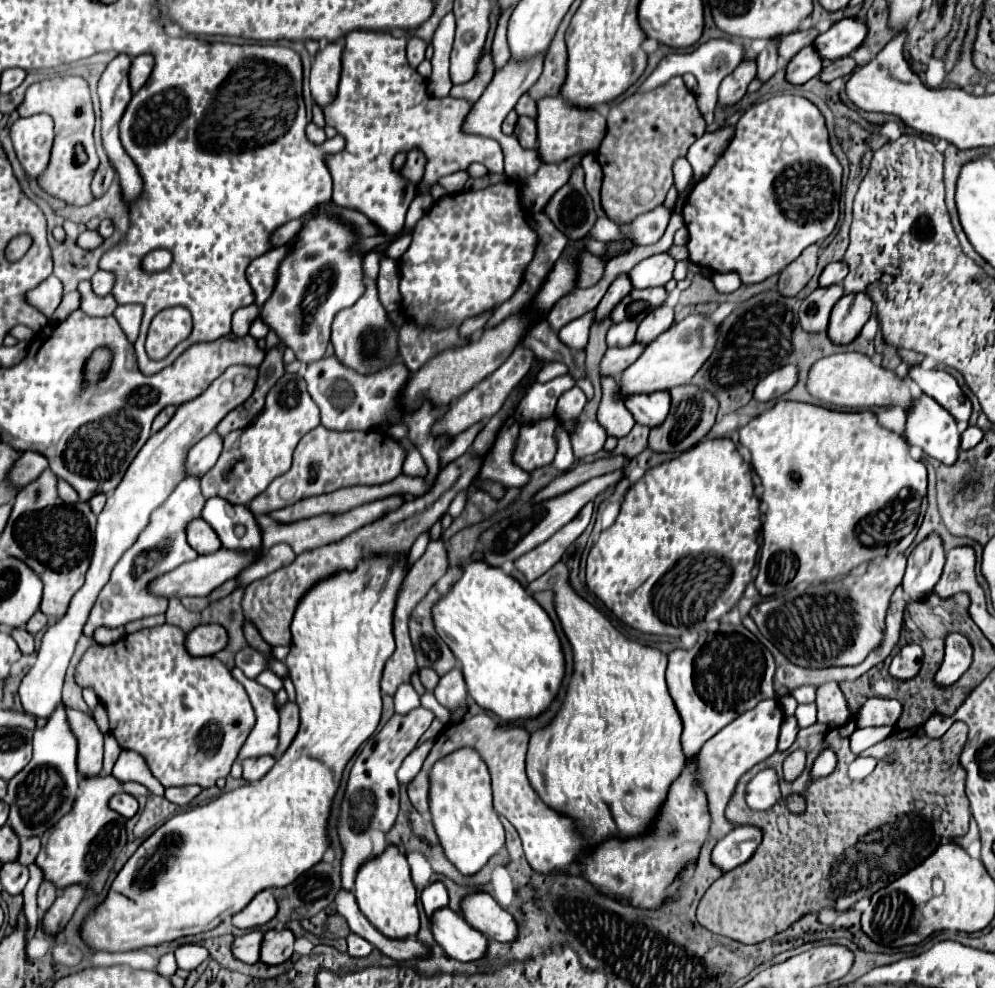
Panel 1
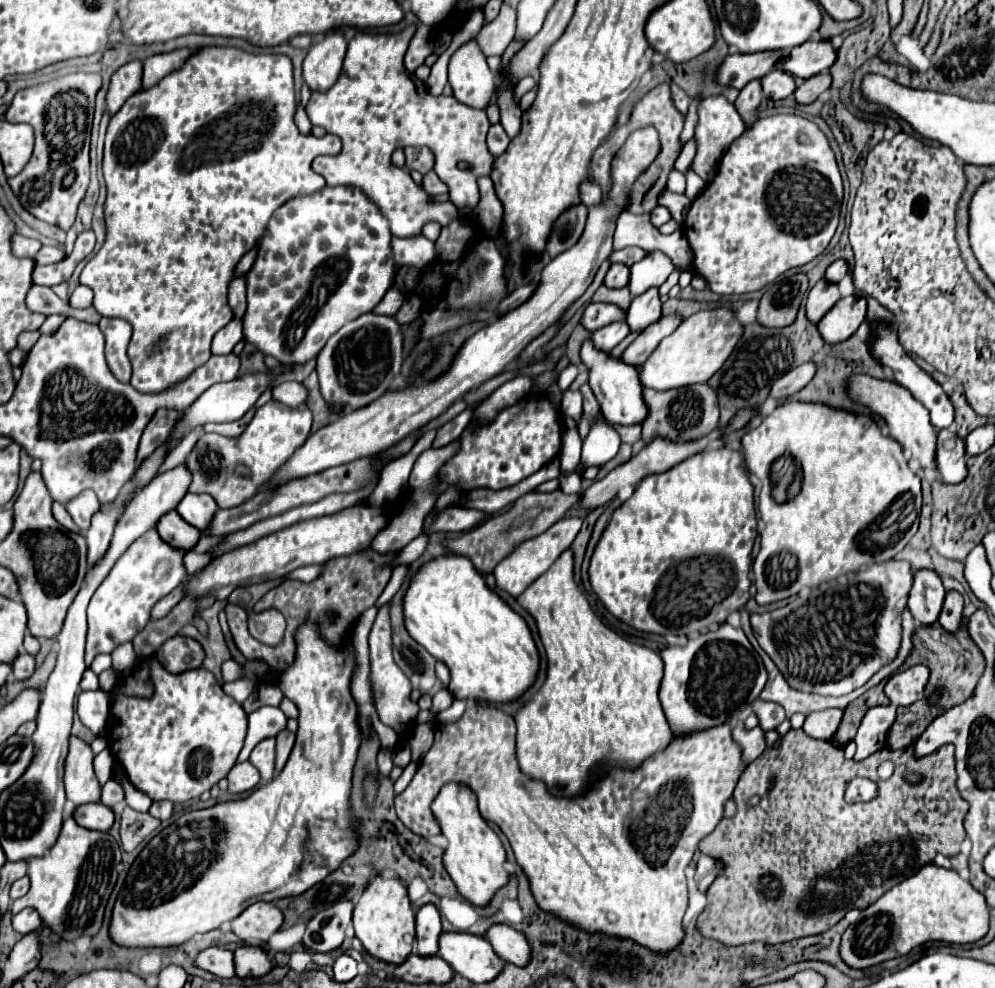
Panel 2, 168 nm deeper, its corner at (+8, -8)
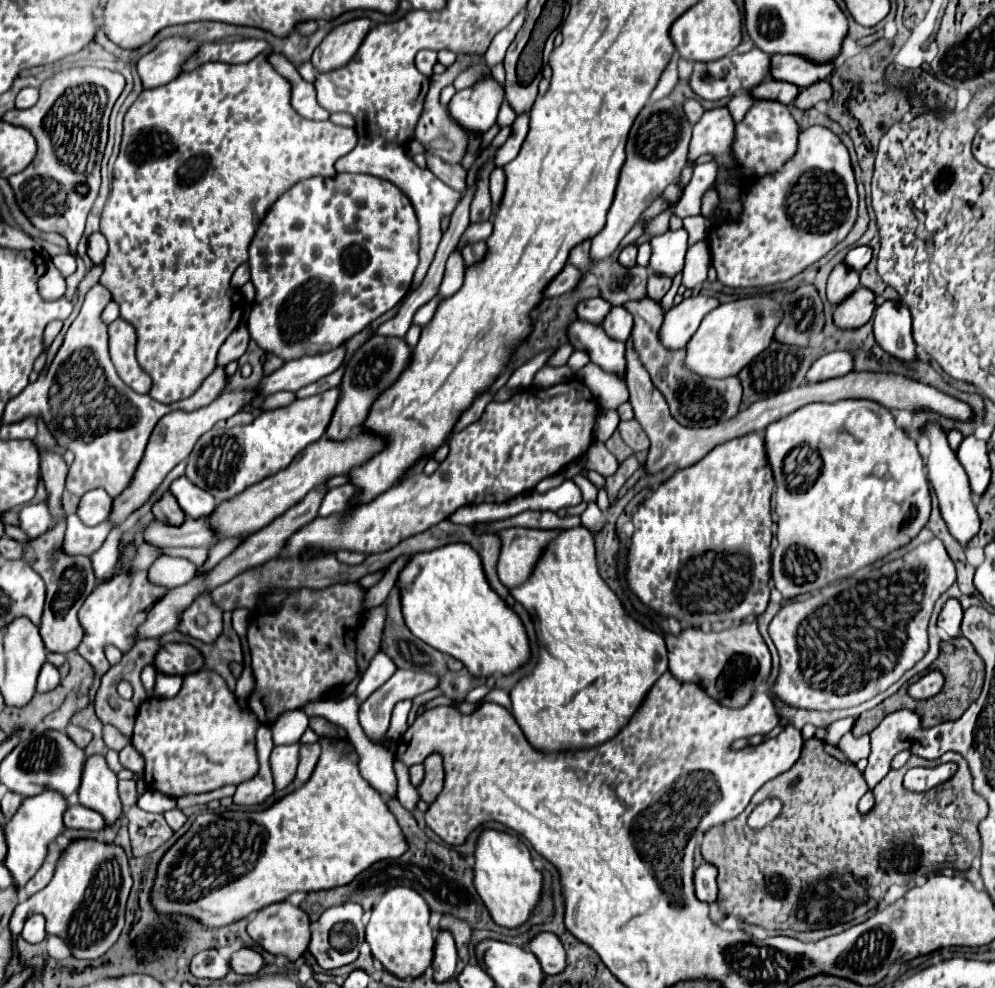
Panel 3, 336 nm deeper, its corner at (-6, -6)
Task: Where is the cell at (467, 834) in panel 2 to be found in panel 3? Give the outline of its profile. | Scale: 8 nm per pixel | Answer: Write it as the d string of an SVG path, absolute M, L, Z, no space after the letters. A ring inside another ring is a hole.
M488 829L480 835L476 845L474 885L492 919L506 929L518 929L524 925L542 899L542 873L532 865L528 847L520 843L518 837L502 831Z

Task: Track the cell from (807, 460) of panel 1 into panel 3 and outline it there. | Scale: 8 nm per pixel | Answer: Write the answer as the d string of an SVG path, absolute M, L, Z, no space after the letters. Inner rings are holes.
M846 399L804 405L768 425L766 451L776 479L778 513L778 549L772 557L772 581L784 599L794 599L796 595L826 587L836 579L850 577L858 569L872 565L890 551L912 541L930 517L930 487L916 441L896 427L894 417L886 407L880 407L874 401ZM798 445L814 449L820 461L820 473L806 489L792 487L782 473L782 461Z

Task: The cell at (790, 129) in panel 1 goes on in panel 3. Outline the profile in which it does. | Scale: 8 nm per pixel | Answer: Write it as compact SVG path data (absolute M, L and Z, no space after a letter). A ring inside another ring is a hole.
M810 127L800 131L800 149L796 153L796 157L784 165L784 169L780 169L780 173L774 173L774 177L762 177L760 181L754 181L752 185L748 185L742 193L742 203L744 203L744 211L740 215L738 221L726 221L720 227L710 231L710 251L712 251L712 265L718 273L718 281L722 281L728 287L764 287L764 285L774 285L780 281L788 281L790 277L802 273L808 265L816 263L818 259L822 259L834 245L838 245L852 229L852 225L856 223L856 211L858 211L858 193L856 193L856 181L854 181L854 171L850 165L850 155L848 149L844 147L844 143L826 127Z

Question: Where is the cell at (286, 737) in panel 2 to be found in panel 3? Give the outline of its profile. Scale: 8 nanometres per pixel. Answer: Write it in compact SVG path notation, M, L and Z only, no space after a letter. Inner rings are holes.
M314 743L314 745L302 745L300 747L300 765L298 765L298 775L296 775L296 781L300 785L304 785L310 775L312 775L312 769L316 767L318 759L320 759L320 745Z

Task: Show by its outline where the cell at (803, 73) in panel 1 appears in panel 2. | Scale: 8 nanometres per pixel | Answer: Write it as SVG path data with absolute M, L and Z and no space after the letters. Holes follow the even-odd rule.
M774 69L762 77L762 89L768 99L784 99L796 91L796 79L784 69Z

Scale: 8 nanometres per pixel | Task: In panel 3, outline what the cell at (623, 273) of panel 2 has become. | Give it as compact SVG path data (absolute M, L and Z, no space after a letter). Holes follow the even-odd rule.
M630 243L630 245L626 245L622 251L620 251L620 255L618 255L618 261L622 263L622 265L634 265L636 263L636 243Z

